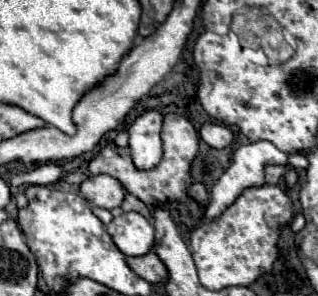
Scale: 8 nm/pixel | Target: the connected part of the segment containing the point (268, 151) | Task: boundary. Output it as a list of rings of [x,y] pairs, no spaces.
[[[253,142],[253,144],[247,144],[247,146],[239,146],[233,154],[233,162],[231,166],[223,172],[223,176],[213,184],[211,188],[211,198],[209,198],[209,204],[203,212],[203,218],[205,220],[213,220],[217,216],[221,216],[239,196],[243,190],[251,188],[251,186],[263,186],[265,184],[265,166],[285,166],[289,160],[289,154],[279,150],[277,146],[273,146],[271,142]]]

